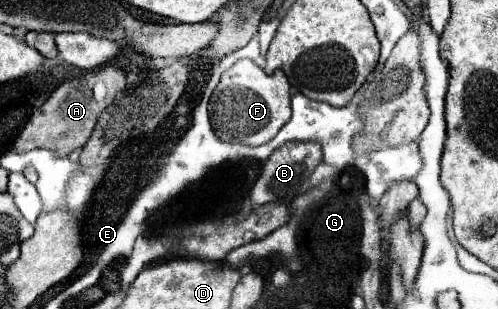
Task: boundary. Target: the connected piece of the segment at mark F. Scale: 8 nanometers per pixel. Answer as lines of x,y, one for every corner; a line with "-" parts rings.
238,60
222,74
212,92
208,112
210,124
220,140
246,146
266,144
290,120
290,84
280,70
266,74
252,60

